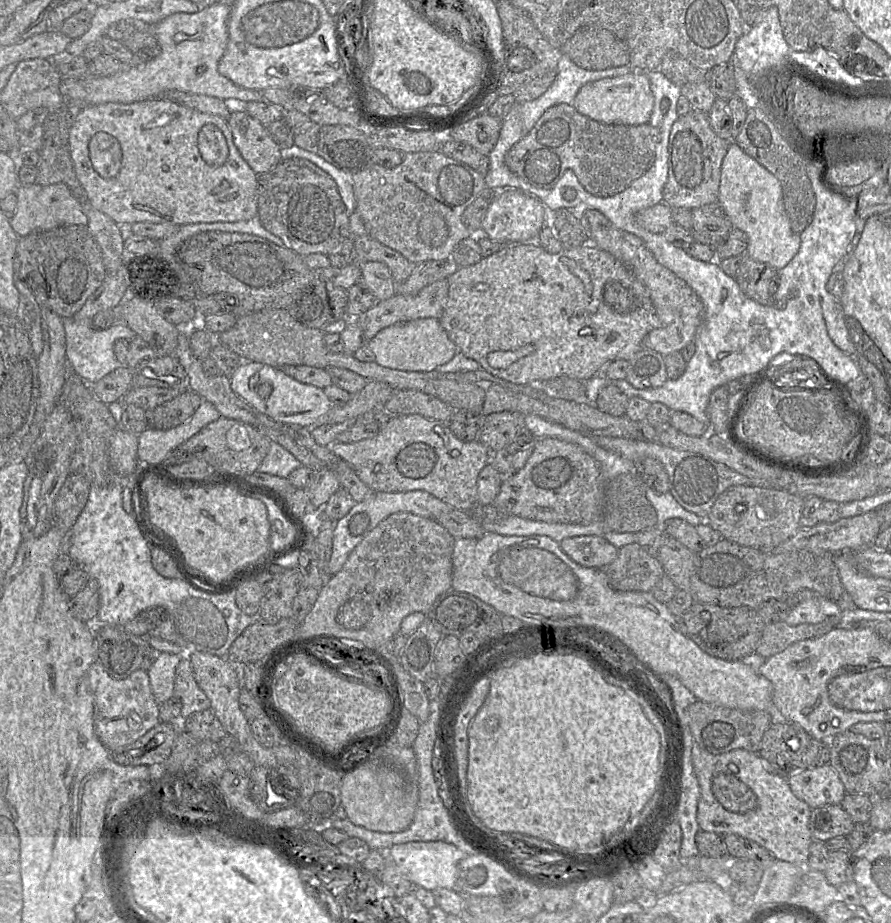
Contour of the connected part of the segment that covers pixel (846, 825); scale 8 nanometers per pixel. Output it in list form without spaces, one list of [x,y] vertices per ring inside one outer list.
[[[839,804],[811,810],[809,829],[814,840],[825,842],[835,837],[847,837],[854,825],[855,821]]]

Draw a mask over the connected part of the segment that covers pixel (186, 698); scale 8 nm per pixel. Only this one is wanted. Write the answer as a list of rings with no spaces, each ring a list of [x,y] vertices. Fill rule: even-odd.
[[[181,656],[176,669],[174,697],[182,704],[180,720],[185,720],[192,713],[211,708],[211,702],[195,680],[188,656]]]

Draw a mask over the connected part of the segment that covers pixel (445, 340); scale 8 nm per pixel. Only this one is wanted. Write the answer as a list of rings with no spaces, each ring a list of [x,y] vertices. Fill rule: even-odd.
[[[421,318],[386,327],[368,340],[367,346],[374,353],[375,362],[380,366],[405,371],[436,370],[448,363],[457,353],[457,346],[435,318]]]

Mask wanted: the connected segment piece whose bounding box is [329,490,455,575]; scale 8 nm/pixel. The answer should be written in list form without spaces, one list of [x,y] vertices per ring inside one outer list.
[[[422,490],[407,492],[372,492],[368,498],[357,502],[346,516],[335,523],[332,555],[329,561],[330,574],[335,575],[340,571],[352,550],[370,531],[390,515],[395,513],[412,513],[437,521],[441,514],[448,513],[452,509],[455,508]]]

